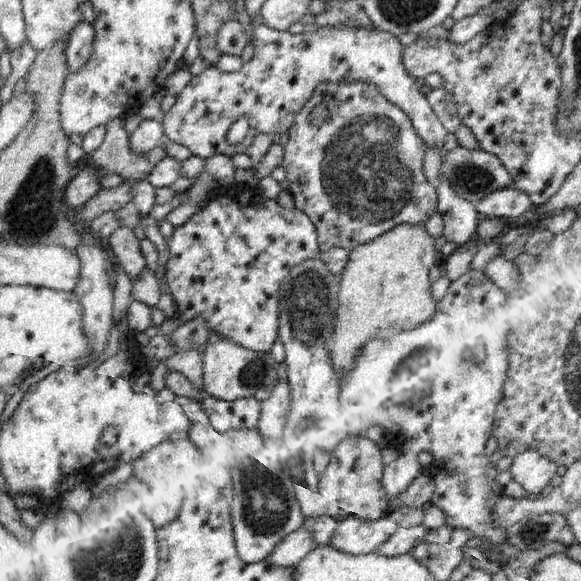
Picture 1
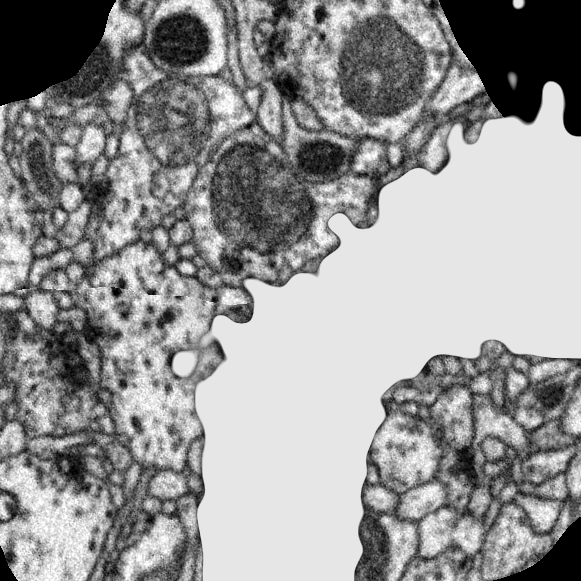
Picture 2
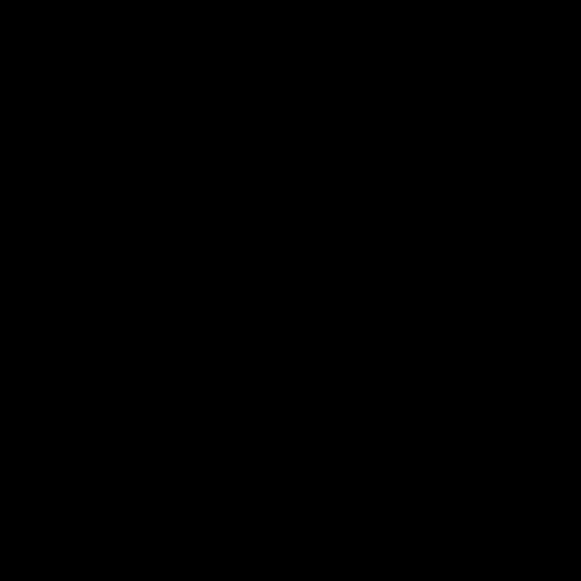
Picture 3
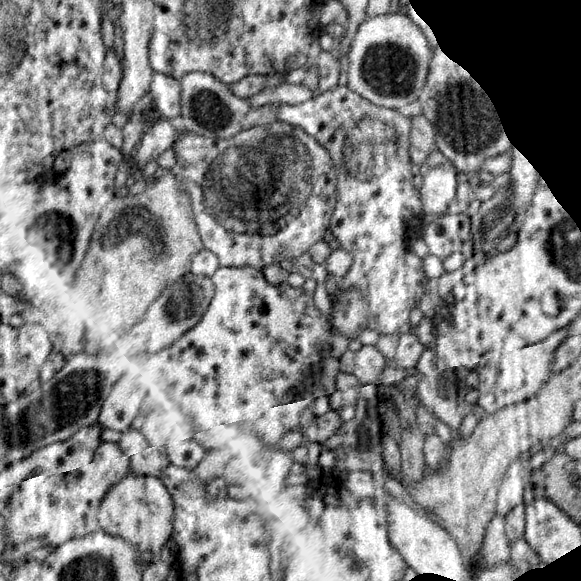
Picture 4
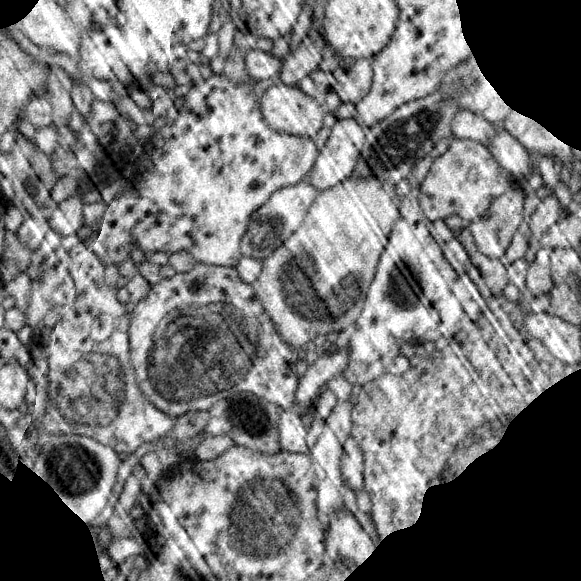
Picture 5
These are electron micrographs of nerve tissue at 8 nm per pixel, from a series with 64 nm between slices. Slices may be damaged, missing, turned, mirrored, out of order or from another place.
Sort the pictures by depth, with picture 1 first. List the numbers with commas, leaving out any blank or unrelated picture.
1, 4, 5, 2

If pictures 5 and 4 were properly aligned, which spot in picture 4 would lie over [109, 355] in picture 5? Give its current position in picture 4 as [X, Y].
[351, 184]

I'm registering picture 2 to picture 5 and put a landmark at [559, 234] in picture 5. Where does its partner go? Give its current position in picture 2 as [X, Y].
[515, 435]

